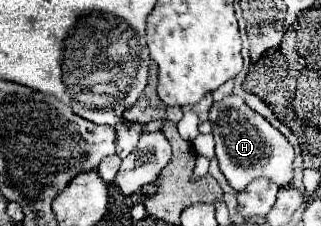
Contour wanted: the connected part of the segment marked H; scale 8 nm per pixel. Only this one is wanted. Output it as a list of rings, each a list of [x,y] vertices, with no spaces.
[[[230,94],[216,102],[210,108],[210,122],[212,134],[216,138],[216,158],[220,164],[220,172],[236,192],[242,192],[260,176],[274,180],[274,184],[278,184],[280,188],[294,184],[292,144],[264,116],[248,108],[240,96]]]

